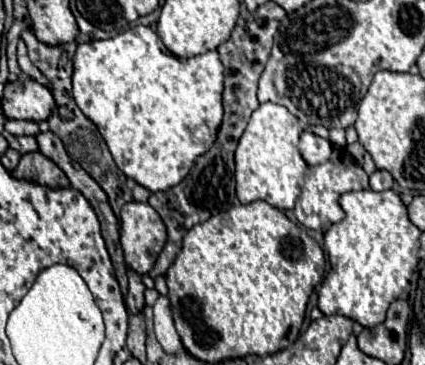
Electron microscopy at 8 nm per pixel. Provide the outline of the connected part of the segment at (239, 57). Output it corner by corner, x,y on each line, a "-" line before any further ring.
255,19
255,21
251,21
251,23
241,21
241,23
235,25
235,29
233,29
229,41
225,41
221,47
217,47
219,59
221,59
221,63
223,63
223,67
225,67
225,91
223,91
225,117
223,117
223,123
221,123
221,127
219,127
219,135
217,135
215,145
213,145
205,155
201,155
201,157
193,163
191,173
183,179
185,185
181,183
181,185
175,187
175,189
157,191
157,193
151,193
151,197
149,197
149,205
161,215
161,219
163,219
163,223
165,223
165,227
167,227
167,243
165,243
165,249
161,251
161,255
159,255
157,263
155,263
155,267
149,271
149,275
151,275
153,279
159,277
159,275
165,275
167,269
173,265
173,259
177,257
177,253
179,253
179,249
181,249
183,237
185,237
185,233
187,233
193,225
197,225
197,223
201,223
201,221
205,221
205,219
209,219
209,217
221,213
221,211
227,211
229,207
235,205
235,197
237,197
237,195
235,195
235,161
233,161
233,153
235,153
235,149
237,149
237,143
239,143
239,139
241,139
245,127
247,127
247,121
249,121
251,113
259,107
259,101
257,101
257,81
259,81
259,77
261,77
261,73
263,73
263,69
265,69
265,63
267,63
267,59
269,59
269,51
271,51
271,45
273,45
273,35
275,35
277,29
279,29
279,21
271,21
271,19

